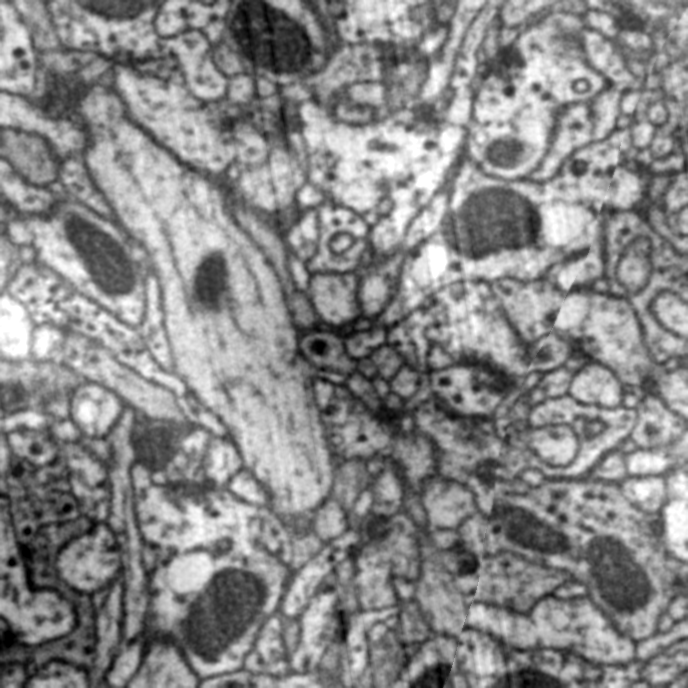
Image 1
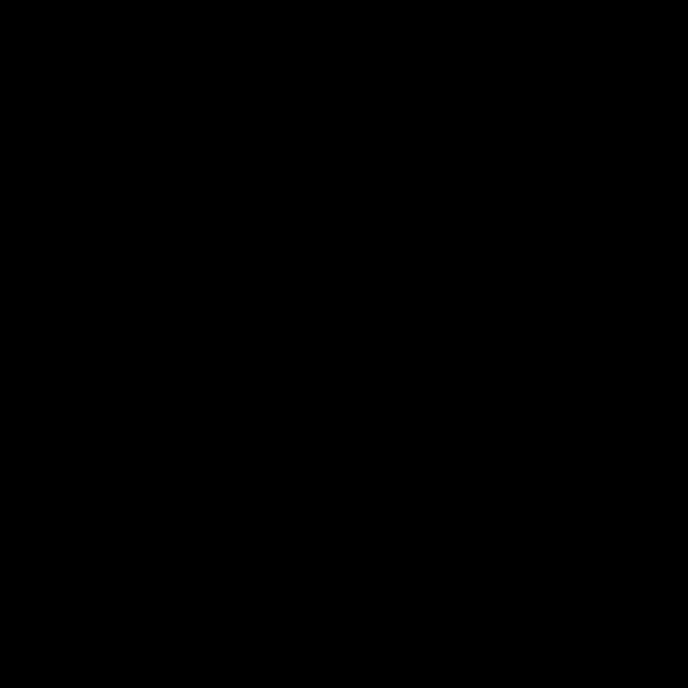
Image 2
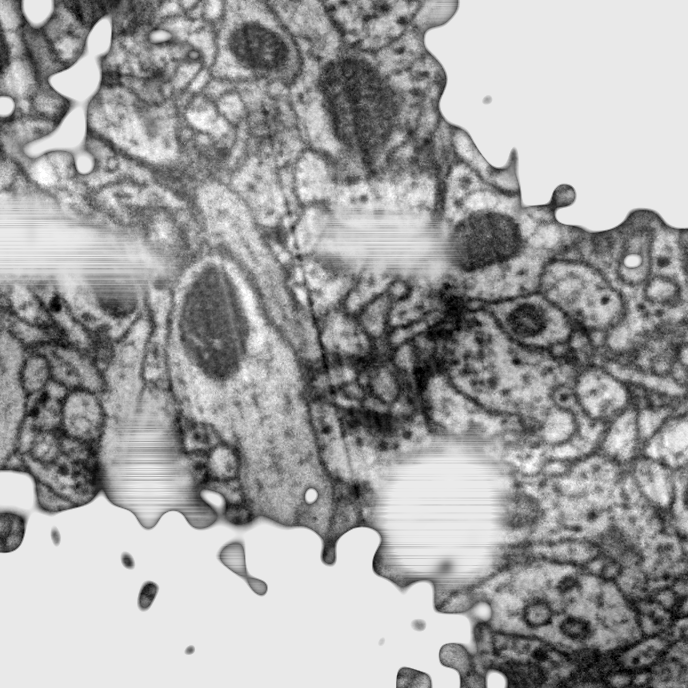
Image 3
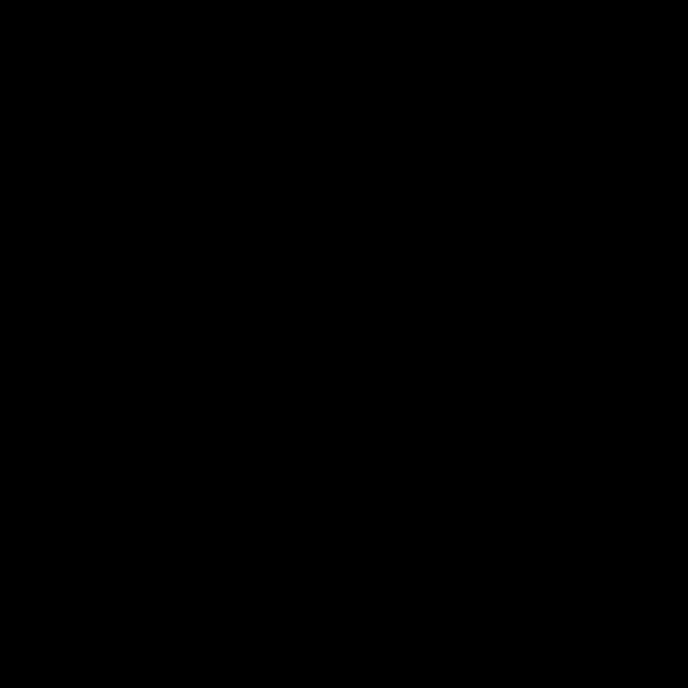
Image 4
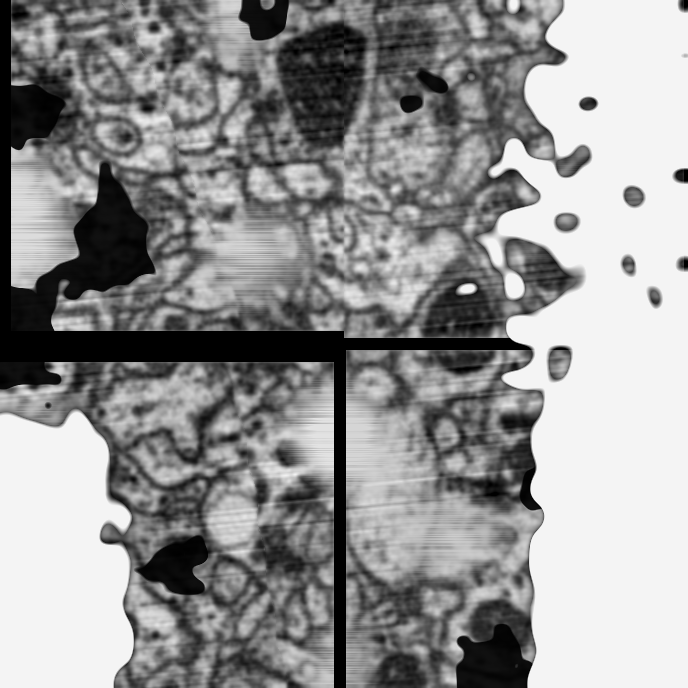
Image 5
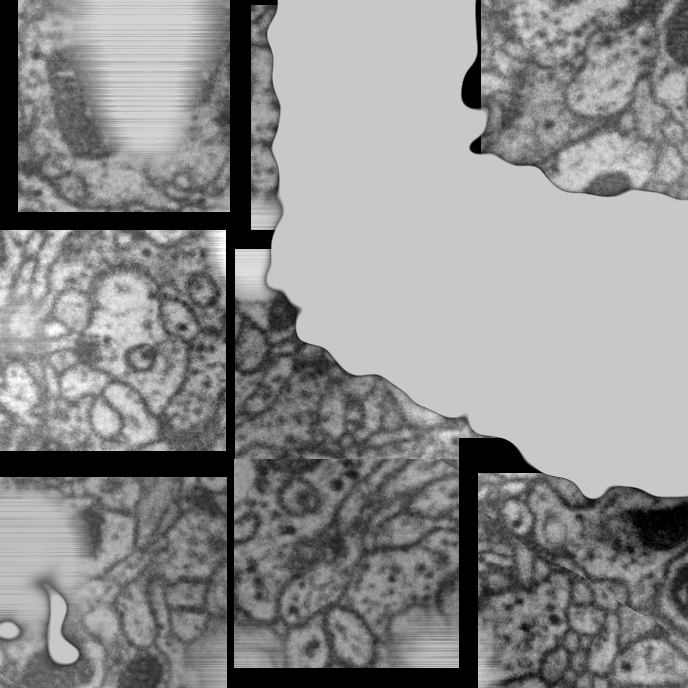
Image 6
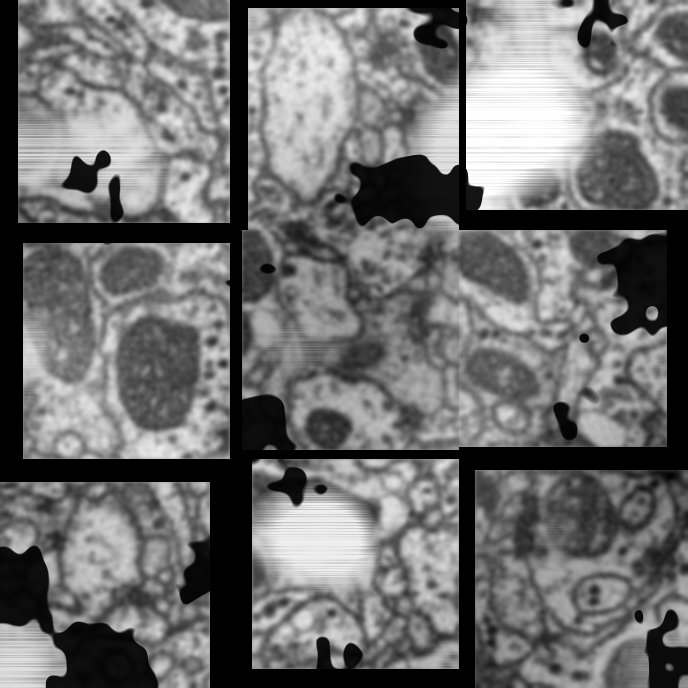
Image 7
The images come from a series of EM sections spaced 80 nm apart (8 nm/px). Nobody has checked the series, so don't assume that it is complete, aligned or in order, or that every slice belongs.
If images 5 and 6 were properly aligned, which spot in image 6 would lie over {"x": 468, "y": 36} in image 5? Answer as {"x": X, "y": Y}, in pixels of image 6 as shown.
{"x": 485, "y": 52}

